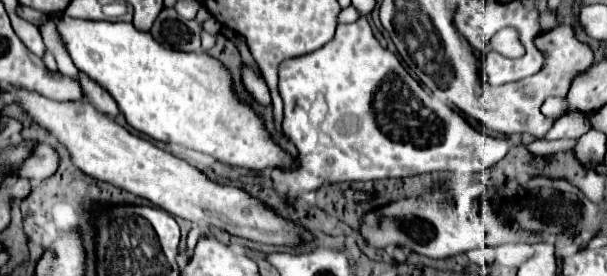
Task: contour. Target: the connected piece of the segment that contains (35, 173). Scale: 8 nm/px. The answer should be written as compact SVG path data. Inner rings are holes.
M40 145L30 155L30 159L24 161L24 165L20 169L20 177L32 179L34 183L40 183L46 177L54 175L58 165L60 165L60 155L56 153L56 149L52 149L50 145Z

